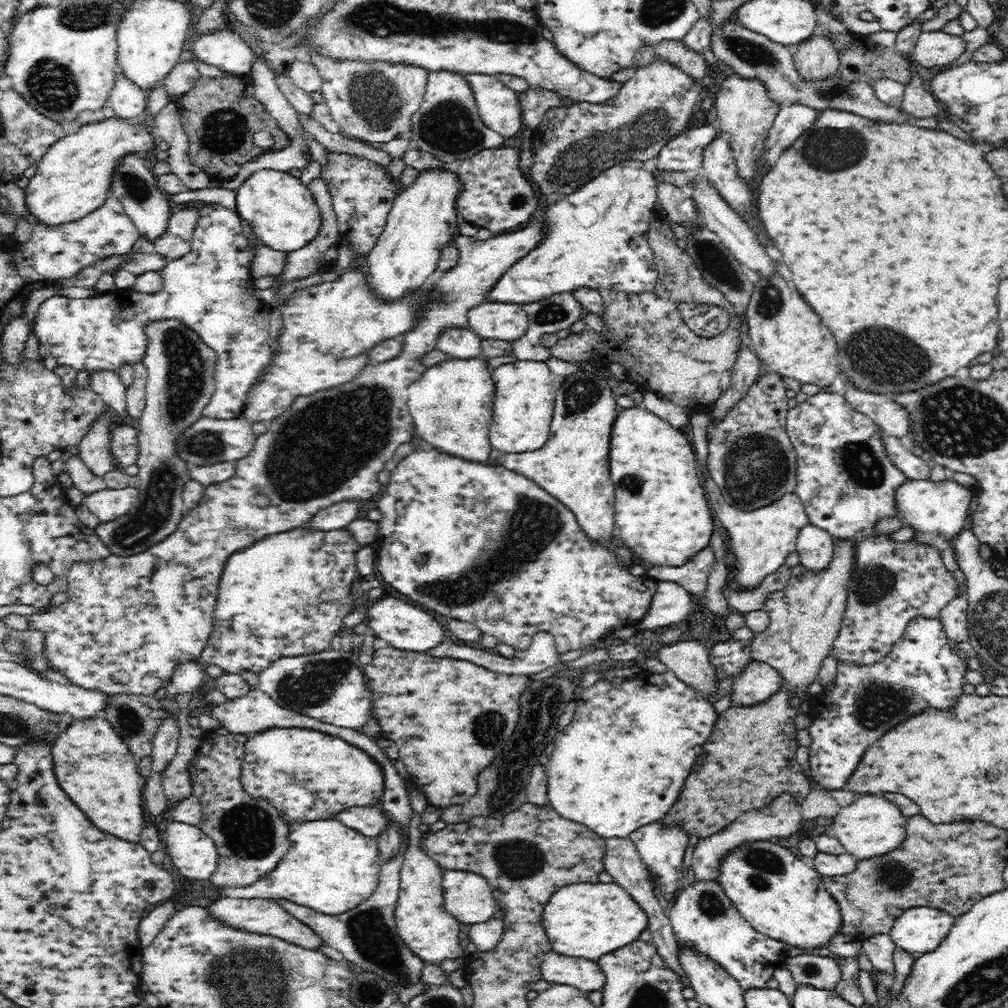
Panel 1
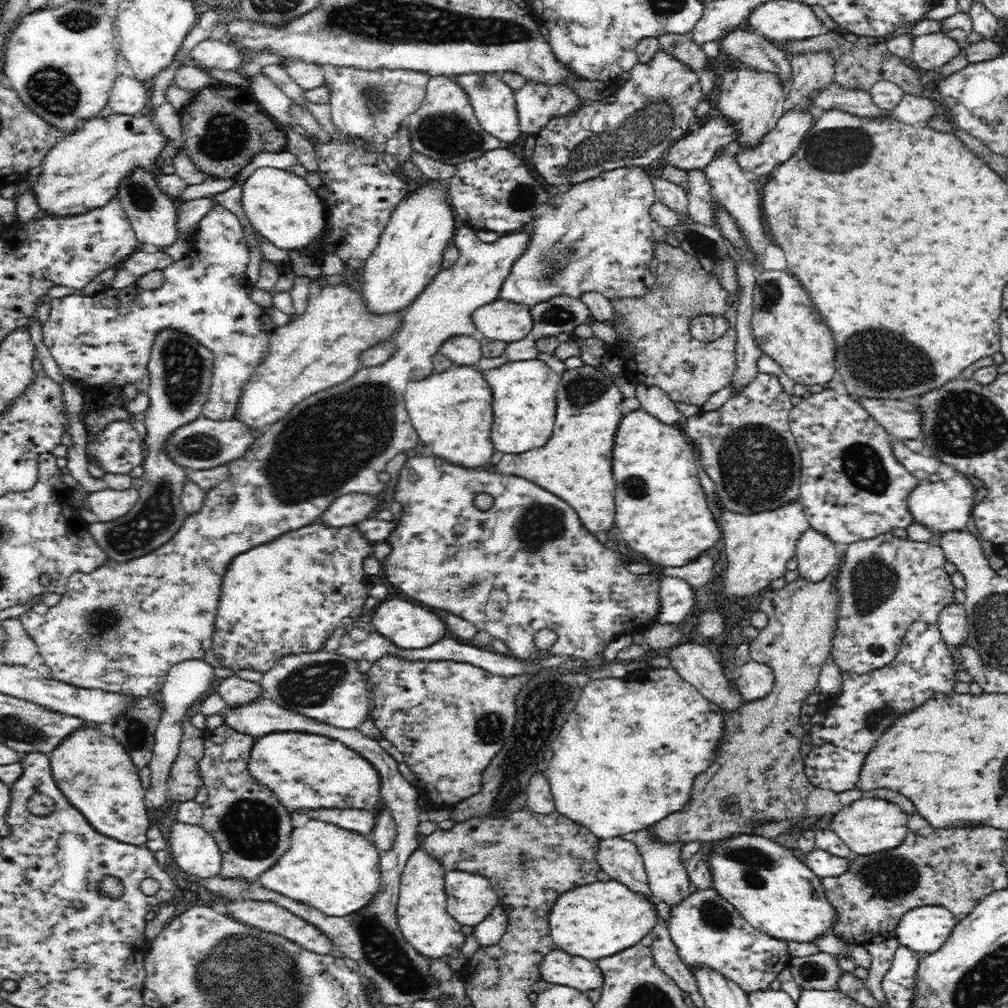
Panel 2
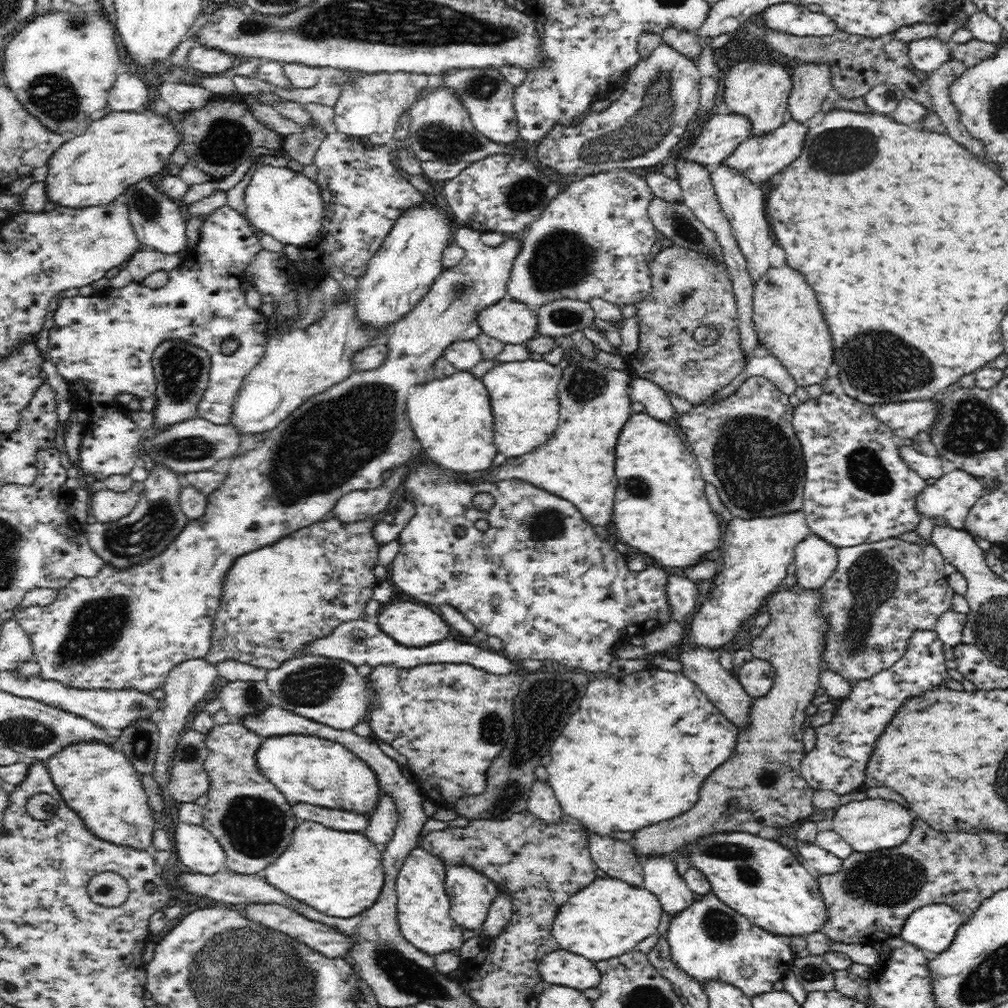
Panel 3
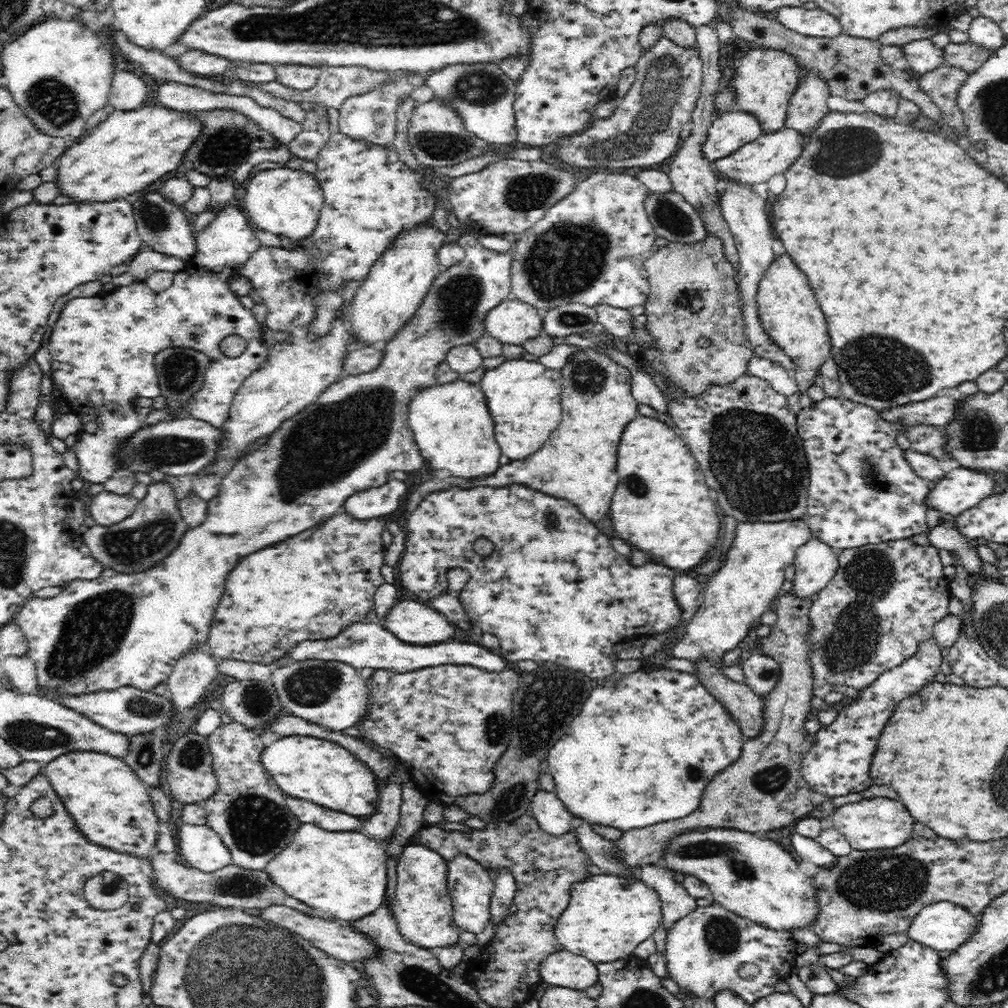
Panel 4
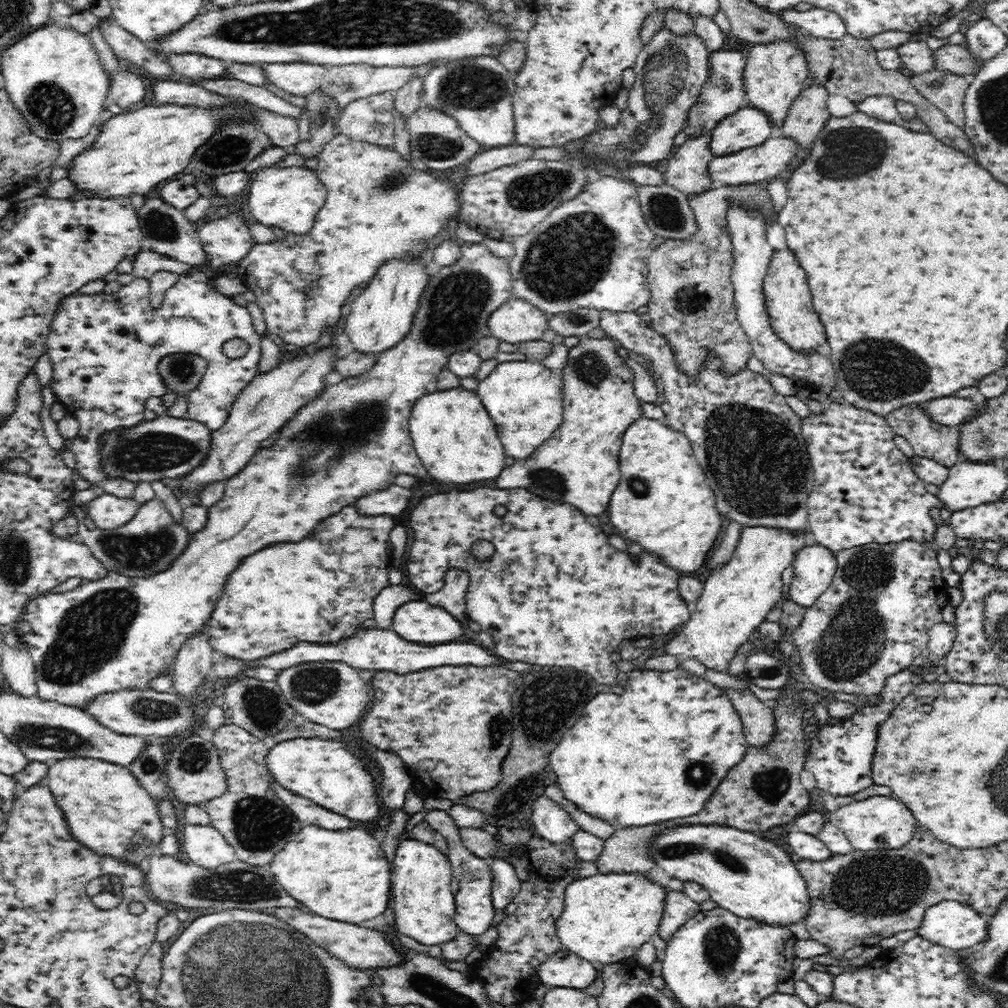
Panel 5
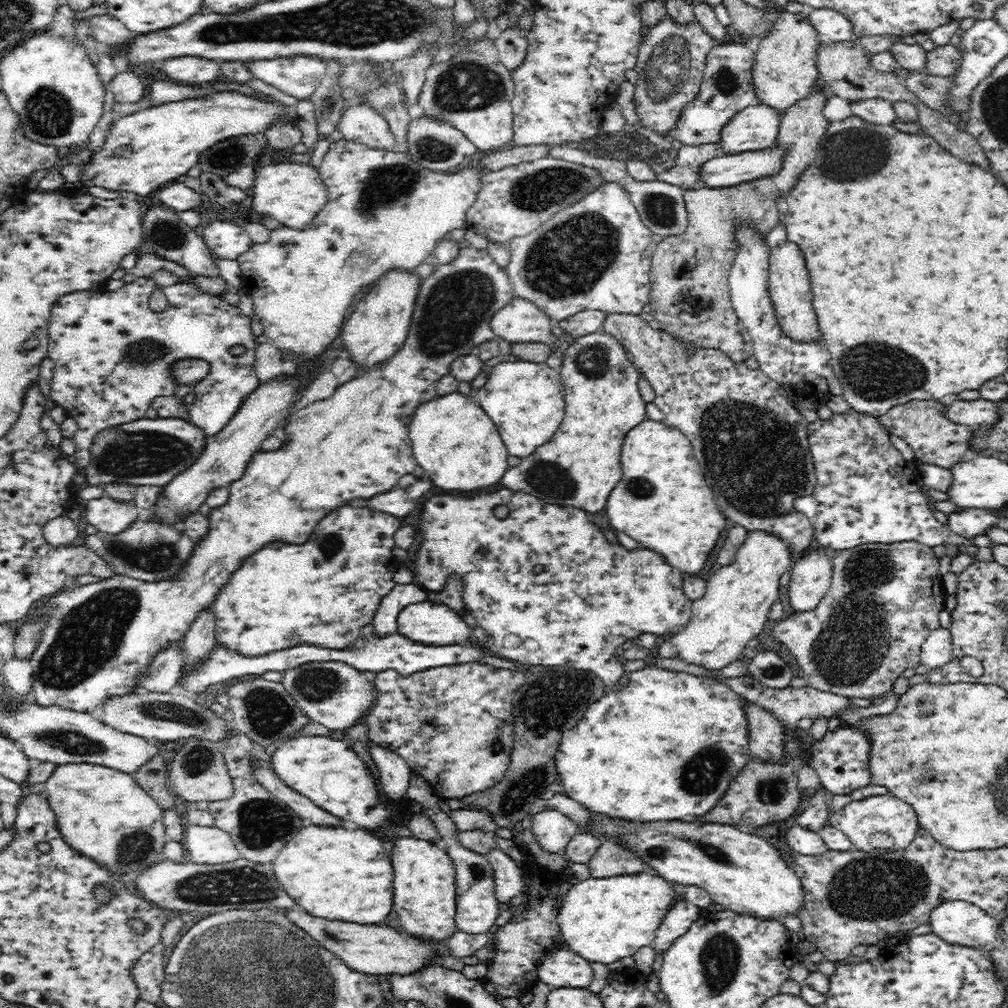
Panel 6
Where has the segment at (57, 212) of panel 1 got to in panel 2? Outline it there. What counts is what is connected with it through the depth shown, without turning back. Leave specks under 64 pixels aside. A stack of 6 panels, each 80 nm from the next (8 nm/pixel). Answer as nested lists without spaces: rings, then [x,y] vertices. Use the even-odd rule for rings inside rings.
[[[112,114],[112,116],[106,116],[106,118],[95,118],[89,119],[86,122],[83,130],[78,131],[78,134],[66,134],[63,140],[57,142],[56,145],[53,146],[52,149],[49,150],[48,154],[46,154],[46,160],[42,162],[42,174],[40,174],[38,180],[35,183],[36,187],[32,187],[32,191],[34,191],[34,195],[36,195],[36,201],[38,201],[38,207],[42,208],[42,210],[46,210],[48,214],[76,214],[83,215],[85,212],[91,211],[95,208],[100,208],[105,204],[108,204],[109,200],[117,197],[117,187],[121,184],[121,180],[124,180],[130,172],[132,172],[134,167],[143,166],[143,168],[150,169],[151,166],[154,166],[154,162],[160,159],[160,153],[164,150],[164,147],[171,142],[161,134],[159,127],[157,125],[154,126],[151,118],[148,116],[128,116],[124,114]]]

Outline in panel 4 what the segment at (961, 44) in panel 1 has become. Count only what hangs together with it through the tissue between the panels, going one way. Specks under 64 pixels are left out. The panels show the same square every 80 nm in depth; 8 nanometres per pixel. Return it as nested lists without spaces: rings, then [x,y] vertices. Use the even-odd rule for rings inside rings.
[[[929,38],[909,42],[902,47],[908,68],[921,75],[942,66],[945,62],[942,47],[938,47]]]

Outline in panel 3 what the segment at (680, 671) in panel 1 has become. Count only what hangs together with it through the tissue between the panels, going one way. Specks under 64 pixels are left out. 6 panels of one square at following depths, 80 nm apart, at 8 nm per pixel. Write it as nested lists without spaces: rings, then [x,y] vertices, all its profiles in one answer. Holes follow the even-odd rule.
[[[709,649],[680,650],[679,662],[682,664],[682,673],[692,680],[698,688],[710,699],[736,726],[746,726],[749,722],[748,710],[752,706],[754,697],[750,697],[742,688],[740,681],[733,677],[729,670],[724,669],[719,659]]]

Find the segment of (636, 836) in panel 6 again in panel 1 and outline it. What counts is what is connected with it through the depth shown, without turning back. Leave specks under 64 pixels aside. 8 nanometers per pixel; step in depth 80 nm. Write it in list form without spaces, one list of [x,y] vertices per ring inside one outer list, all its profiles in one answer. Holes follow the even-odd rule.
[[[755,840],[727,852],[722,861],[717,881],[740,914],[758,932],[787,945],[805,949],[826,947],[832,936],[839,932],[842,924],[841,910],[827,891],[823,876],[809,861],[798,859],[790,849],[778,845],[776,841]]]

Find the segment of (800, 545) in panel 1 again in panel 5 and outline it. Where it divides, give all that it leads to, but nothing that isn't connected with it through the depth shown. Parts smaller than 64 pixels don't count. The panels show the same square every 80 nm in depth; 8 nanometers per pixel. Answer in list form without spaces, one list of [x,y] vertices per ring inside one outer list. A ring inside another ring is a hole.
[[[811,540],[795,556],[790,599],[806,609],[812,607],[829,588],[836,569],[835,553]]]

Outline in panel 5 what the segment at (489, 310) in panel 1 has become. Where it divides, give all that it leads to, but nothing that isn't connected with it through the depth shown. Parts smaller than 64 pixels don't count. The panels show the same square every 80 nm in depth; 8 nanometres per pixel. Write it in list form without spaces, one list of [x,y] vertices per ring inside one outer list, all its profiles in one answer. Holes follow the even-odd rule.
[[[515,296],[501,304],[500,308],[497,308],[490,314],[487,325],[489,335],[516,345],[521,342],[542,340],[543,332],[549,329],[548,316],[543,311],[528,301],[516,298]]]

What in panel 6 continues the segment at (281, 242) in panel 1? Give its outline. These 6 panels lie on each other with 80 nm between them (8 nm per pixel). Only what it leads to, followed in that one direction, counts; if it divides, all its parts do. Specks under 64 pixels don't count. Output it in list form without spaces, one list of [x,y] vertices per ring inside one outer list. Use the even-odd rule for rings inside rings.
[[[287,160],[261,166],[253,184],[251,207],[260,214],[270,214],[282,226],[303,231],[314,220],[327,202],[327,189],[315,167],[292,163]]]

